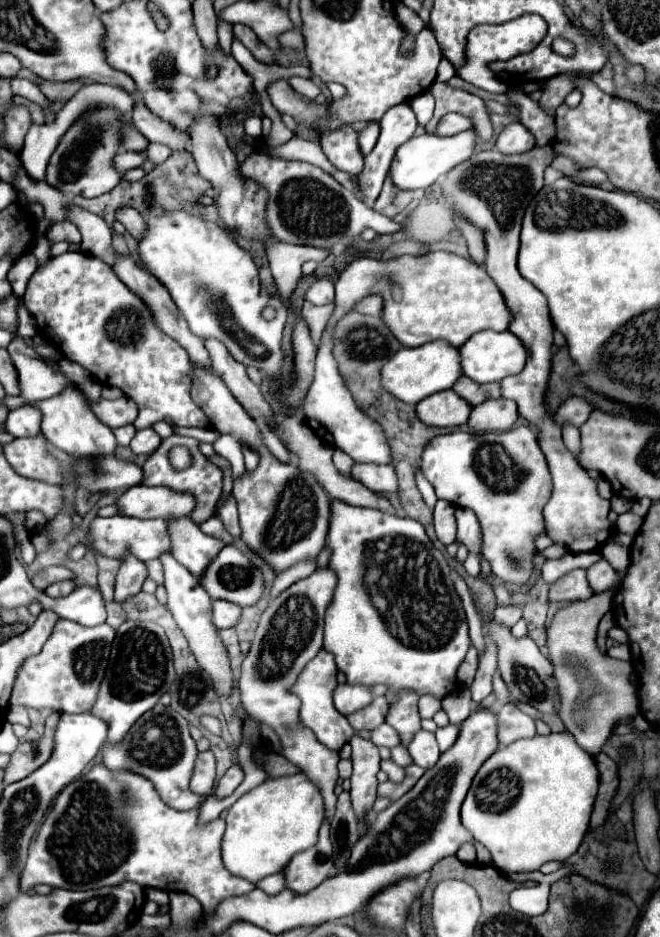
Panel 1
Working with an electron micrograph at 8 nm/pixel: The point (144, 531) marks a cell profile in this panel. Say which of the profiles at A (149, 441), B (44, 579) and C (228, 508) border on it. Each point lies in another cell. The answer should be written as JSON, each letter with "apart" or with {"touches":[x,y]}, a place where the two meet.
{"A":"apart","B":"apart","C":"apart"}

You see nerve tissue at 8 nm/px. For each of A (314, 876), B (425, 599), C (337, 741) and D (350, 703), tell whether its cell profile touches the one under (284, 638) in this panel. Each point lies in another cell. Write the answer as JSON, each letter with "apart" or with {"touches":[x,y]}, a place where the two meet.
{"A":{"touches":[327,817]},"B":{"touches":[330,602]},"C":{"touches":[300,706]},"D":"apart"}

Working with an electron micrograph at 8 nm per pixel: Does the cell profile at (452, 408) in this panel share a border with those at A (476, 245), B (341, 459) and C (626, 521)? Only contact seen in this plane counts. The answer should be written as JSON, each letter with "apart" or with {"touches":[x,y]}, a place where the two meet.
{"A":"apart","B":"apart","C":"apart"}

